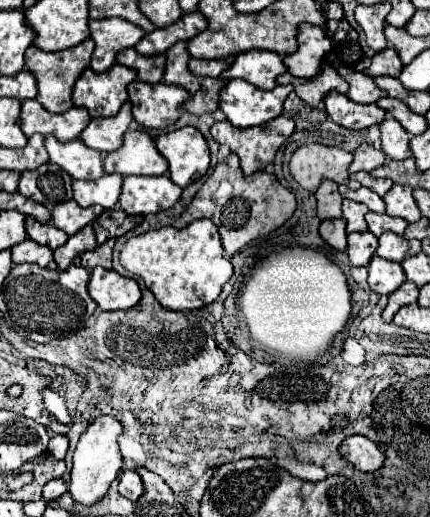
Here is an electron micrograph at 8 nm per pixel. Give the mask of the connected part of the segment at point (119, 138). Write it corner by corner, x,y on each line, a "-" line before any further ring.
126,101
122,109
114,117
96,117
90,121
90,125
82,131
80,139
102,153
110,153
118,149
124,143
124,133
128,131
128,125
132,121
132,103

